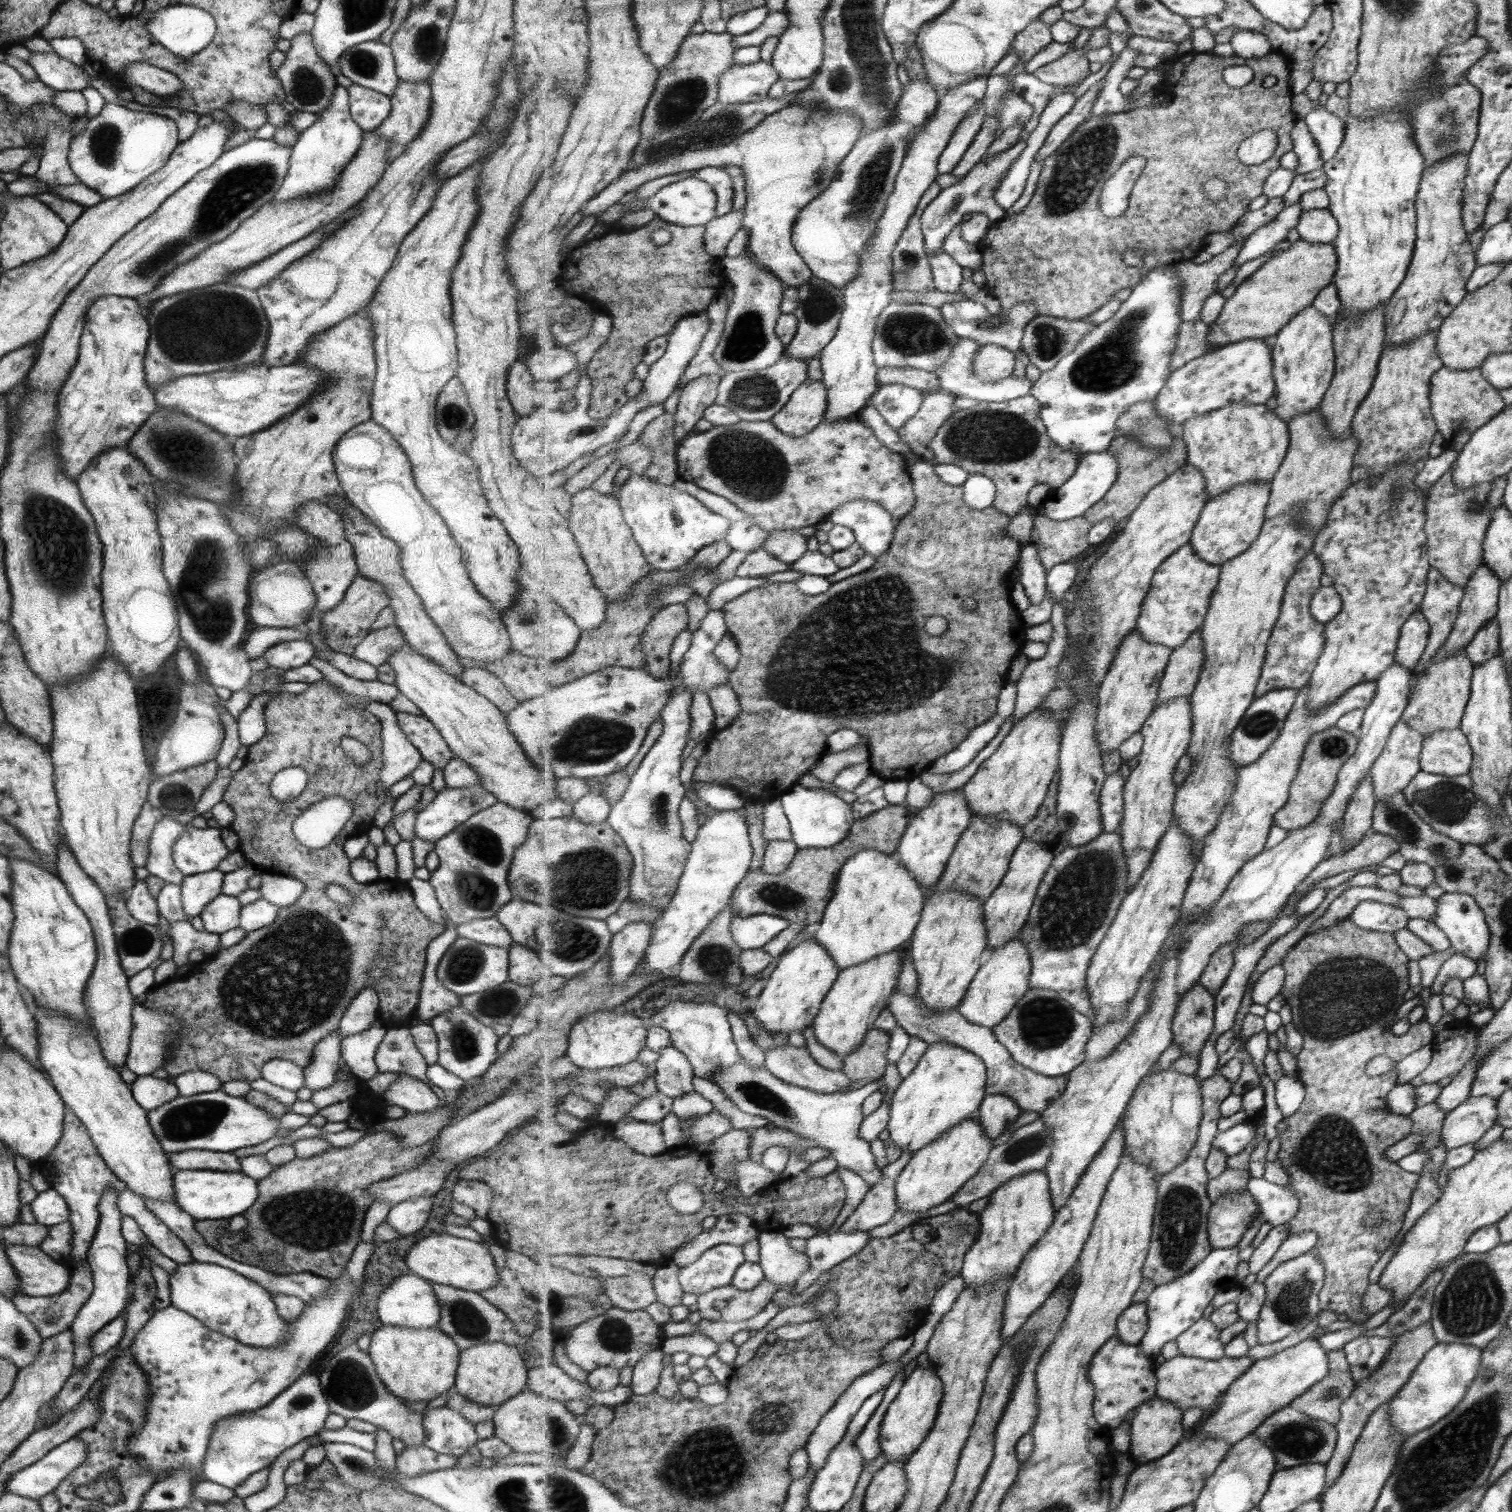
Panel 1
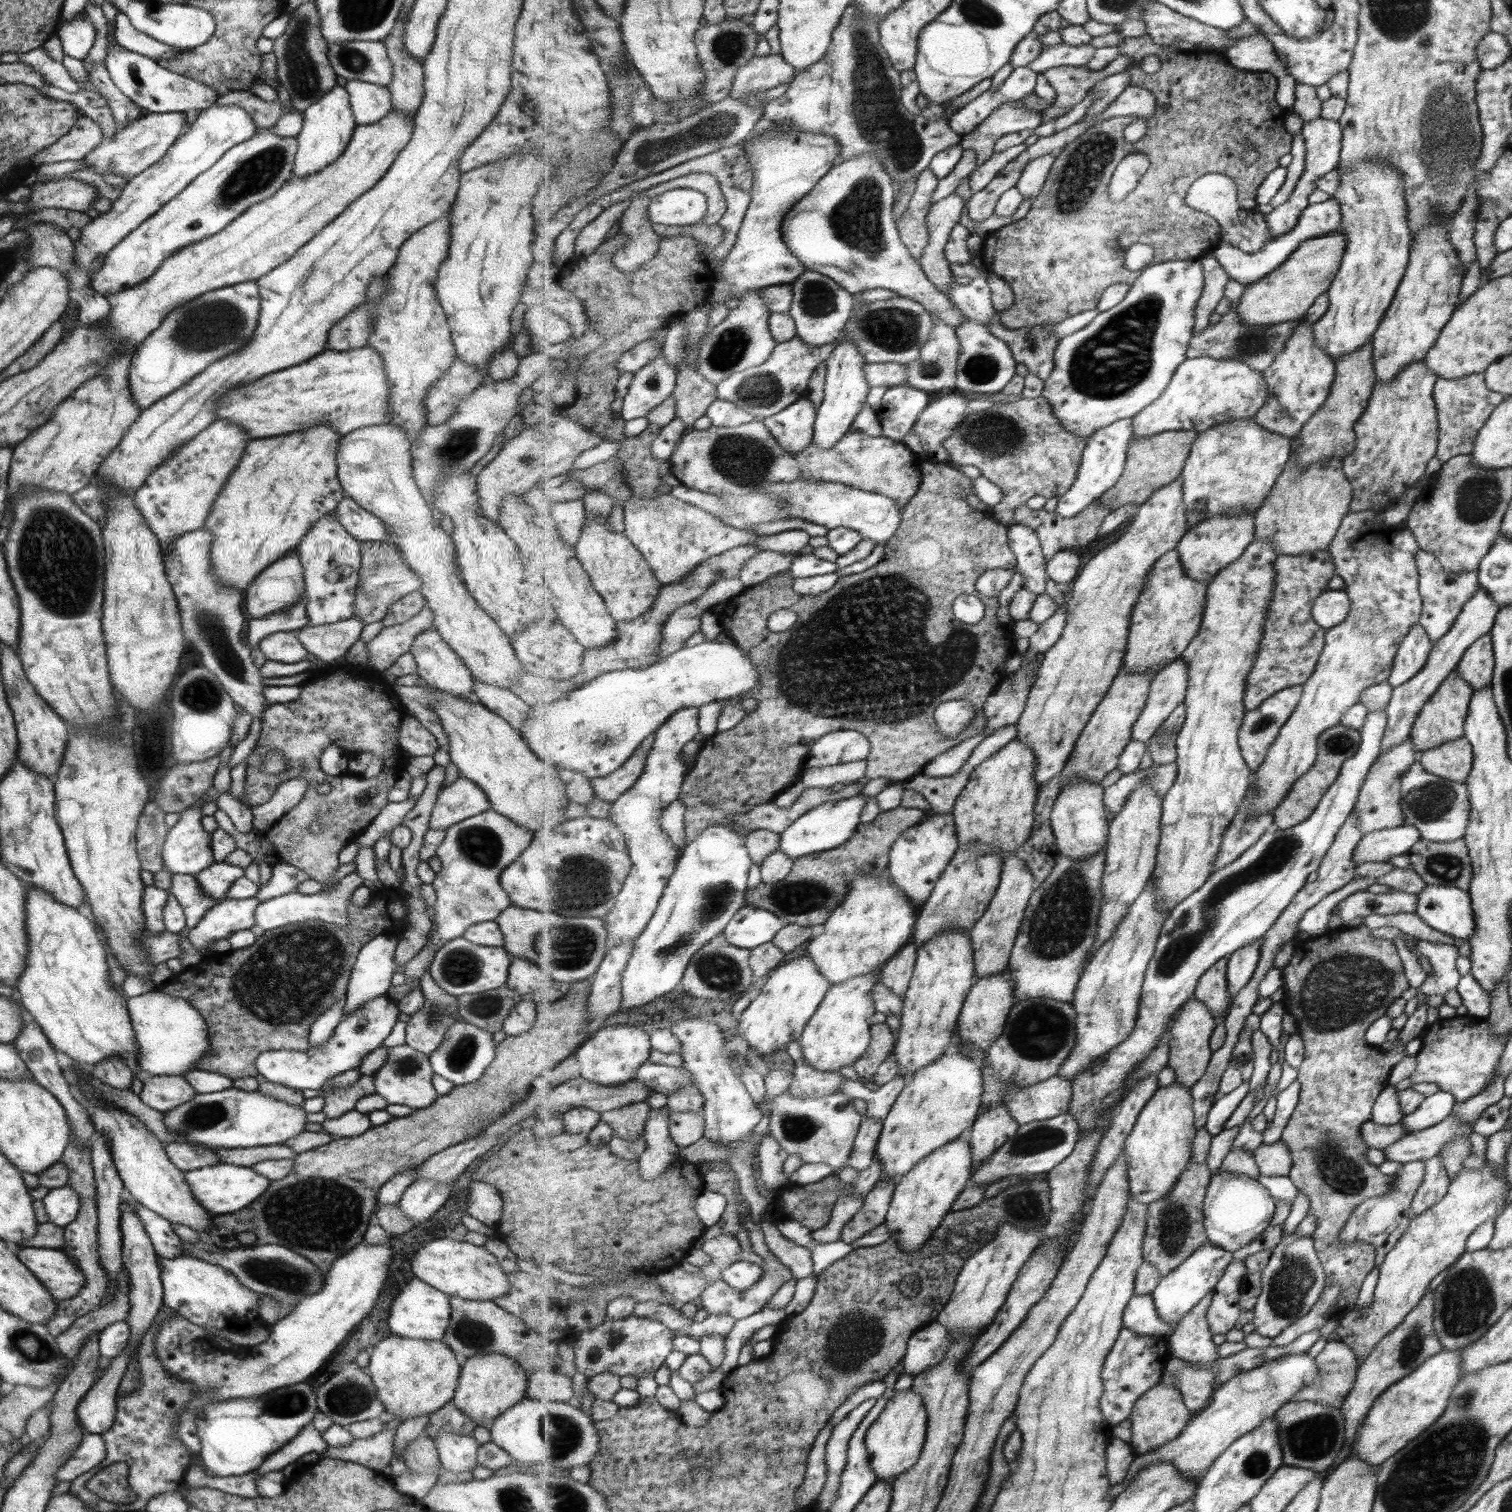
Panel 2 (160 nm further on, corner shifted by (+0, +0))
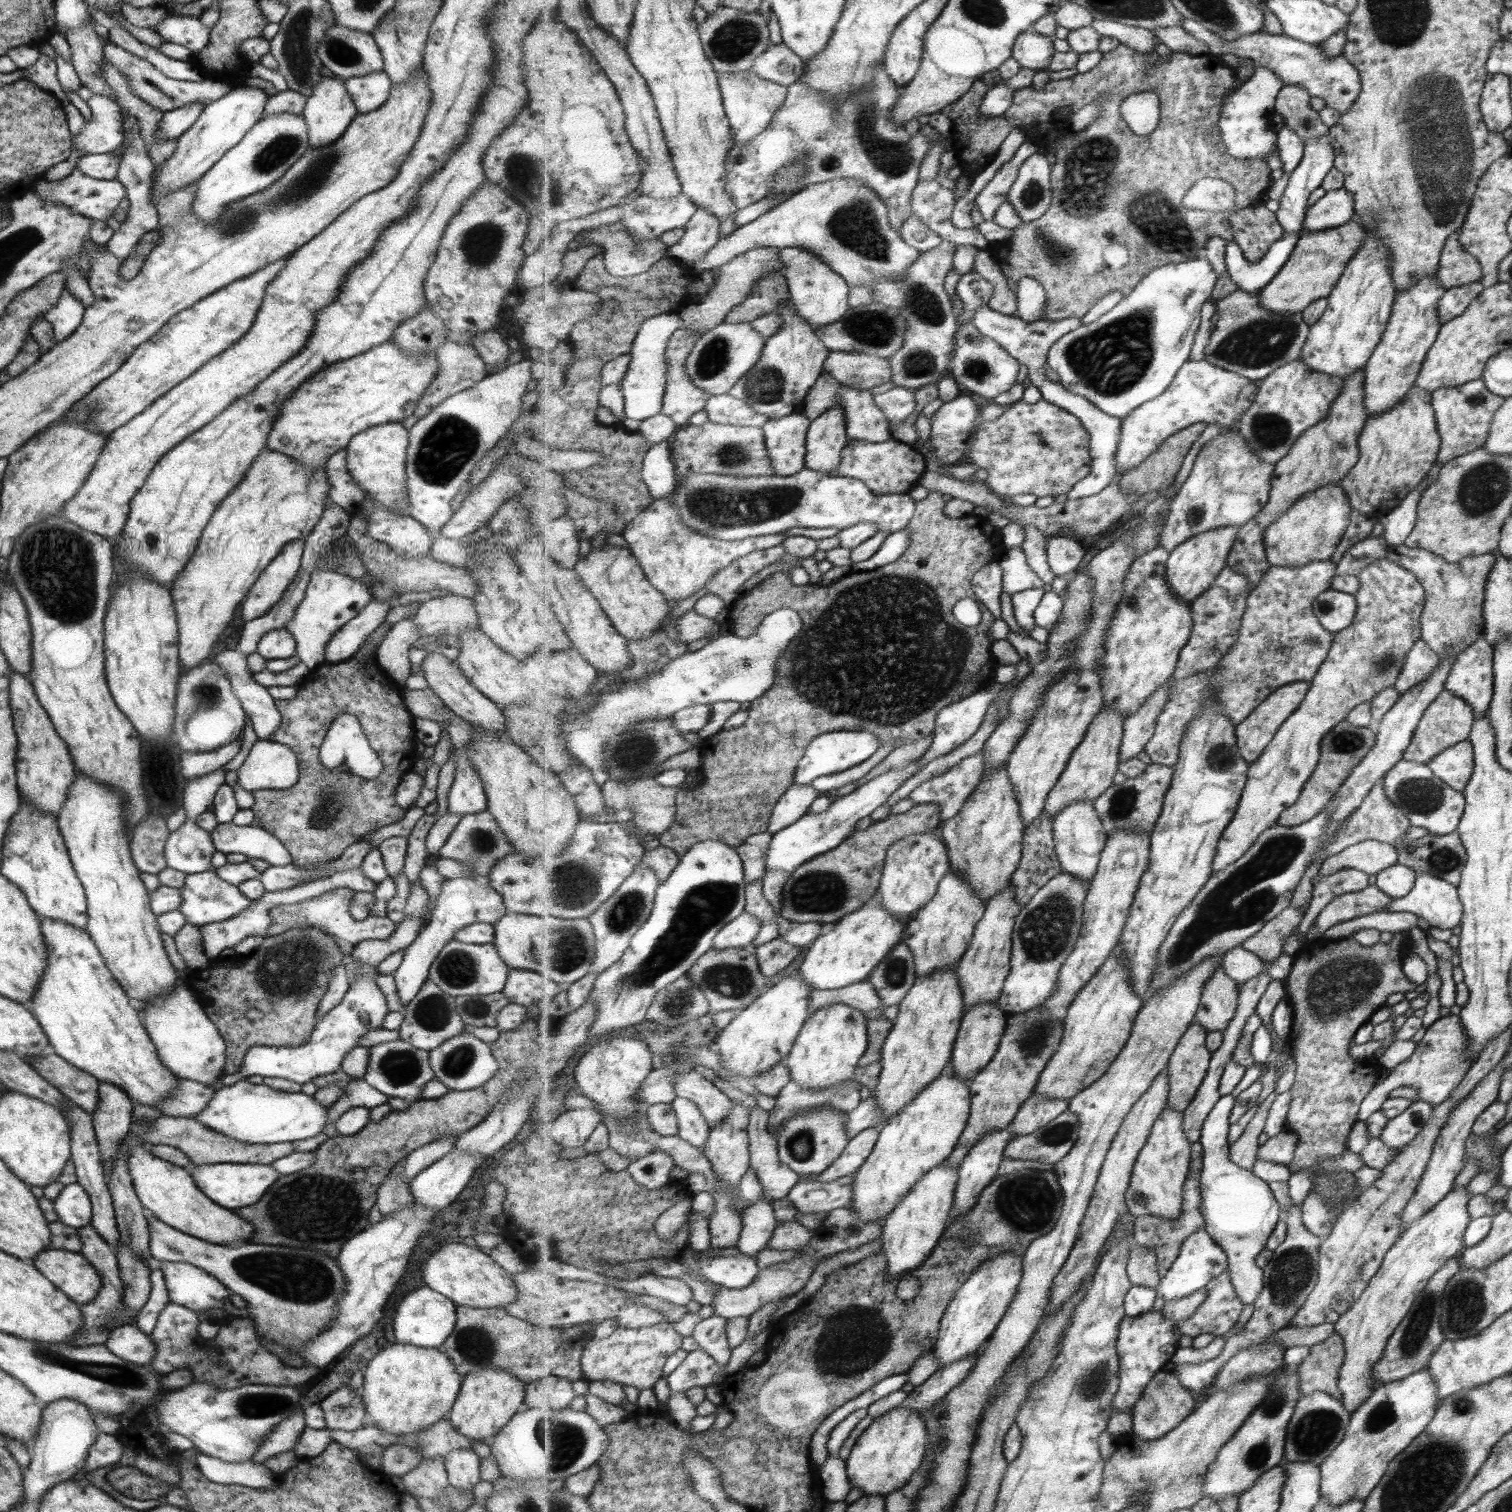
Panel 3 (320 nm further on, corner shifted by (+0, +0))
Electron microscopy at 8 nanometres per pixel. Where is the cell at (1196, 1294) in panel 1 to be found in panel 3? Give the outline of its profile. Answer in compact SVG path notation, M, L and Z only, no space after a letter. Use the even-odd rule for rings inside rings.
M1205 1227L1196 1230L1185 1239L1181 1255L1174 1266L1162 1278L1157 1292L1166 1300L1181 1300L1190 1297L1198 1290L1205 1289L1215 1277L1227 1271L1227 1254L1222 1246L1205 1230Z

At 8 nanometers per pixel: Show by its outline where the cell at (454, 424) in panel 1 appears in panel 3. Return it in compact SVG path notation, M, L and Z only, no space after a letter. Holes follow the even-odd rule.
M445 338L443 342L439 343L434 353L438 364L438 371L431 384L425 389L423 396L418 400L418 404L415 405L413 415L417 416L417 418L425 416L434 406L444 401L448 396L465 390L486 377L487 366L481 360L476 348L471 345L456 343L451 339Z

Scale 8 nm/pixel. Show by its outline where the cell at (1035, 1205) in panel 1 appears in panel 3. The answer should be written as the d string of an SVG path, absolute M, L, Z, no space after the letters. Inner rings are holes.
M1002 1253L991 1257L989 1261L981 1263L979 1269L958 1290L950 1308L946 1310L946 1316L942 1318L939 1340L934 1346L934 1353L940 1360L941 1367L970 1356L971 1352L978 1352L987 1344L1018 1293L1025 1270L1023 1260L1024 1257L1017 1257L1015 1253Z

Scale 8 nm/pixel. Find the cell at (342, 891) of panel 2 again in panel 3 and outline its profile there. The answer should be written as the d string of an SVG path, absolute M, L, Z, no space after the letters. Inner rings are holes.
M336 888L305 902L271 907L269 916L271 916L273 924L286 926L297 924L300 928L315 927L329 935L336 936L336 938L341 940L339 943L340 952L347 955L356 942L362 940L385 940L396 928L386 916L377 917L367 914L363 921L355 921L349 911L347 911L348 900L351 896L353 896L353 892L350 888Z

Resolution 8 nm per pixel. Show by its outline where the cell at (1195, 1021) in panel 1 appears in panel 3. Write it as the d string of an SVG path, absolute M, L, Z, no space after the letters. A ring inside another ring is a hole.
M1198 1021L1182 1036L1171 1055L1167 1072L1170 1076L1168 1106L1183 1112L1194 1101L1210 1069L1212 1052L1206 1045L1208 1030Z

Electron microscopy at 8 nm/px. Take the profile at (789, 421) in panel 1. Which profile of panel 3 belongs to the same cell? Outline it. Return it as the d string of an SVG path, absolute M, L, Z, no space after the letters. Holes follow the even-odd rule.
M801 408L783 418L770 419L762 426L766 447L772 458L772 467L777 476L793 476L806 468L807 436L812 420L807 418Z

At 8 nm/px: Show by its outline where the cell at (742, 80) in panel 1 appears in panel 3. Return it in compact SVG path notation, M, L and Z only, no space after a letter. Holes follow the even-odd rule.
M783 42L771 44L761 56L758 56L752 71L768 81L790 87L802 78L805 69L806 61Z

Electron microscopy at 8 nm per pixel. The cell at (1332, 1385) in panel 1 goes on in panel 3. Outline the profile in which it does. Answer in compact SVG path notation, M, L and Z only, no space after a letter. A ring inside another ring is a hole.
M1335 1332L1325 1342L1312 1346L1311 1354L1297 1370L1302 1378L1302 1396L1327 1391L1331 1398L1340 1401L1342 1392L1338 1389L1338 1370L1342 1366L1343 1357L1345 1346L1342 1337Z

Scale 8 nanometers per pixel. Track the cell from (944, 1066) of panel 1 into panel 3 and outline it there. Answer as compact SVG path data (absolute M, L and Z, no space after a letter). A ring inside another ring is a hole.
M950 1068L931 1084L906 1108L881 1127L877 1144L869 1160L855 1175L855 1202L851 1208L865 1222L881 1222L890 1216L897 1205L911 1193L924 1176L943 1164L956 1150L972 1107L970 1081L955 1076Z

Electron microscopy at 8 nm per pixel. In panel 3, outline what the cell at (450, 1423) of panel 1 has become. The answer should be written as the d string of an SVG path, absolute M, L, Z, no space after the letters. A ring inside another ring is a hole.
M470 1447L448 1452L443 1464L448 1484L456 1490L470 1490L480 1481L480 1460Z

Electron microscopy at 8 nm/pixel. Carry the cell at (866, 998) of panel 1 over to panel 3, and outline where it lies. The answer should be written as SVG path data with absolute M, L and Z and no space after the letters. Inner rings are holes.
M842 1002L830 1004L822 1010L813 1012L806 1024L803 1025L791 1052L783 1061L789 1067L792 1080L803 1088L832 1088L832 1086L854 1078L870 1044L866 1013L852 1006L846 1006Z

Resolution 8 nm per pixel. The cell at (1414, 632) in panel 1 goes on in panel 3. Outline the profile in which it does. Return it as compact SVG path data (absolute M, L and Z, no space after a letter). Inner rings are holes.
M1417 639L1413 647L1407 651L1403 667L1392 688L1399 694L1413 689L1433 673L1433 669L1437 667L1437 660L1437 654L1432 652L1423 640Z

